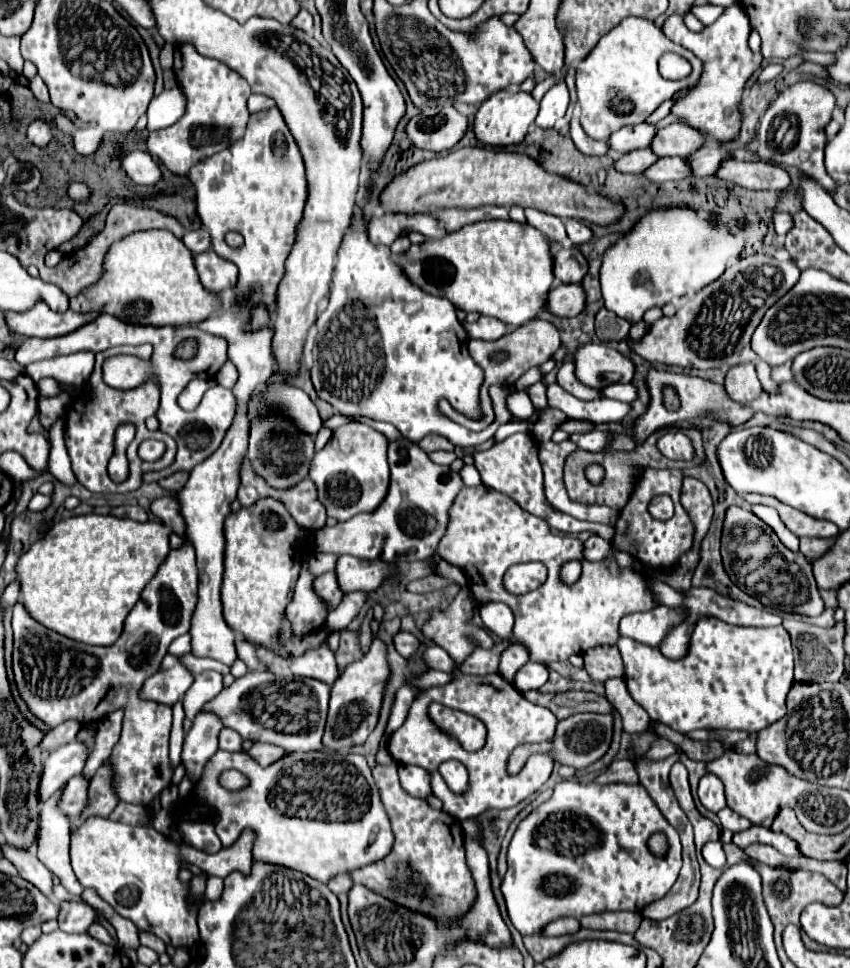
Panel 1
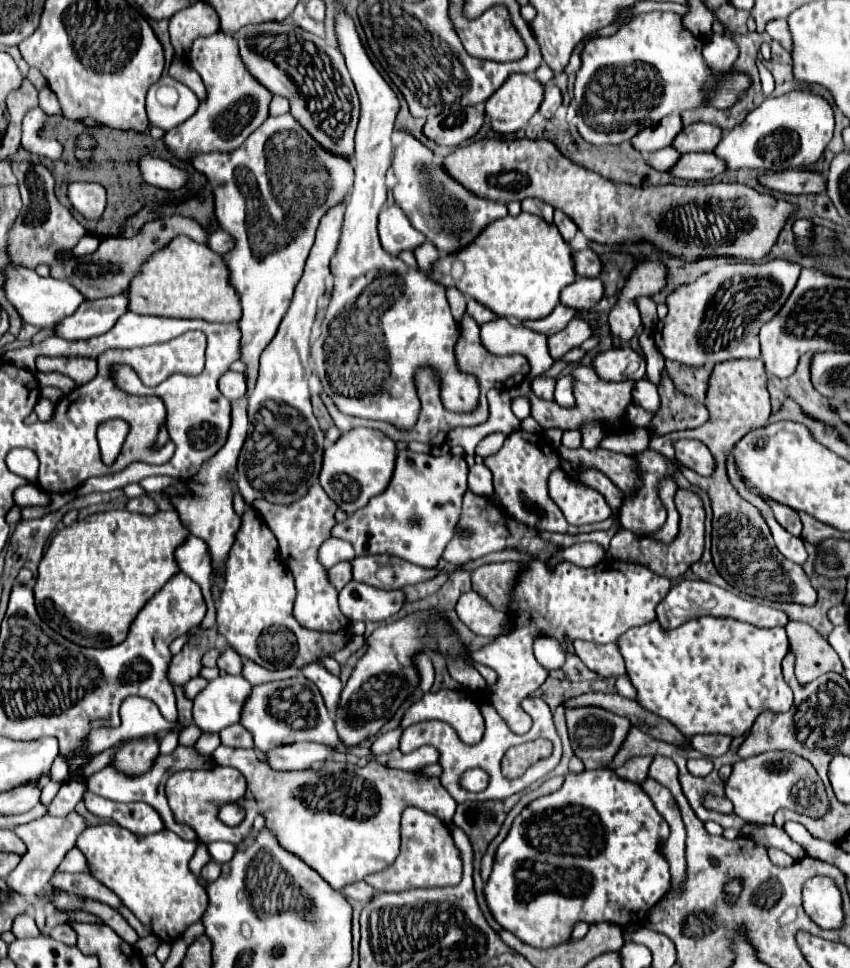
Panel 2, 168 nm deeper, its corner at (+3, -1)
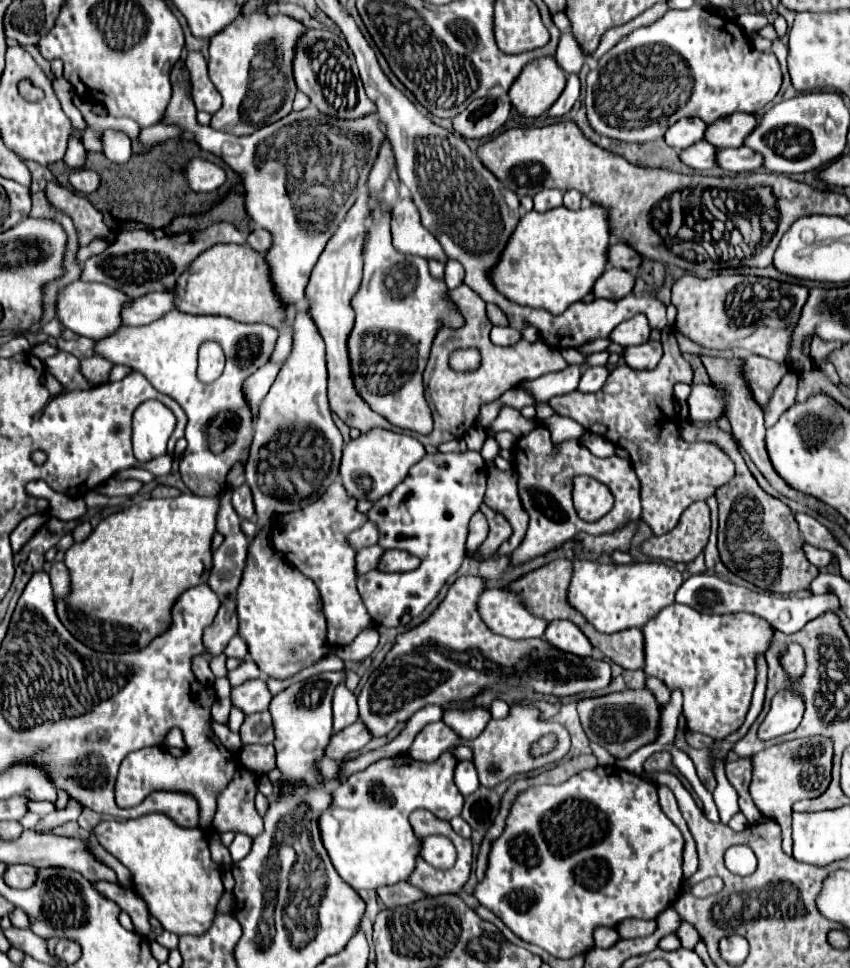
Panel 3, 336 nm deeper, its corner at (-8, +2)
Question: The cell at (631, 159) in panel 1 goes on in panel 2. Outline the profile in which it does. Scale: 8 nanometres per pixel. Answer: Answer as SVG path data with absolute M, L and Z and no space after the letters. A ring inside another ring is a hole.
M666 147L666 149L660 149L656 153L650 153L646 159L654 169L670 171L676 165L676 159L680 159L680 153L674 147Z

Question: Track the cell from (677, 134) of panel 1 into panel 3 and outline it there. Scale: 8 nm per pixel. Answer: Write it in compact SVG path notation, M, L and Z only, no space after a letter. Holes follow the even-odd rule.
M731 114L715 120L705 130L705 140L715 148L739 148L757 120L753 114Z

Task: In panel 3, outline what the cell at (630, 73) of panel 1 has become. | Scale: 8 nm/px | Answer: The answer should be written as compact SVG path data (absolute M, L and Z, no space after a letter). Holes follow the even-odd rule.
M695 4L687 10L667 10L663 18L651 26L637 28L621 38L597 66L587 74L587 120L591 128L607 138L621 142L651 142L665 134L665 130L679 118L697 116L711 124L733 112L755 112L769 104L781 86L781 70L771 52L759 52L751 40L731 18L719 16Z

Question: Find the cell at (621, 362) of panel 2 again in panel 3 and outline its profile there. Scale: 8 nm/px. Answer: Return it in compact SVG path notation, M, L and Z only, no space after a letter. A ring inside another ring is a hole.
M645 342L639 346L627 346L623 352L623 360L633 370L653 370L661 360L661 342Z

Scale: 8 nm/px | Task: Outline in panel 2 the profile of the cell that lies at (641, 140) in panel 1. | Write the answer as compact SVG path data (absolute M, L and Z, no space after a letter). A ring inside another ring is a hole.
M672 113L664 117L656 127L648 127L642 133L638 133L632 139L632 145L642 151L644 155L650 155L652 151L664 149L672 143L672 139L682 131L682 117L678 113Z

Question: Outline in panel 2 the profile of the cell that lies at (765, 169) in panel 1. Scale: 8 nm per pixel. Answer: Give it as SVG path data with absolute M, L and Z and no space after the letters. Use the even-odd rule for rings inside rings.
M782 171L774 175L760 177L760 183L768 189L782 193L822 193L826 191L826 177L818 171Z

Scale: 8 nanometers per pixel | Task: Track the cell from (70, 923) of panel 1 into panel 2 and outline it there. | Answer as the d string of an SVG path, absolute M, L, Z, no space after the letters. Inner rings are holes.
M56 925L50 931L50 937L64 943L64 945L76 945L76 933L68 925Z

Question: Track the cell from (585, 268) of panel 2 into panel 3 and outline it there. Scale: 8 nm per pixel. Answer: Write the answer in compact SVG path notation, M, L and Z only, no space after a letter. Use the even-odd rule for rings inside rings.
M619 242L619 244L611 244L607 248L607 262L609 262L609 266L633 272L639 268L641 256L633 248L629 248L625 242Z

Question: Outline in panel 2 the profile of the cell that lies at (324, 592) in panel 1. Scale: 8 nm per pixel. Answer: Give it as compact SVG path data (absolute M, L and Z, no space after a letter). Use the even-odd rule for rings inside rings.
M350 561L338 563L336 567L328 569L328 575L330 575L330 581L334 583L334 587L340 591L352 579L352 563Z

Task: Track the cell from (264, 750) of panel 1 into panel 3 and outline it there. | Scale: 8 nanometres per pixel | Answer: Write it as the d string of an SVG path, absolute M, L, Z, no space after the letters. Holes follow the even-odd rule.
M355 722L351 726L347 726L341 732L335 732L325 748L325 756L333 758L333 760L343 760L349 752L357 752L361 750L367 742L371 740L371 734L367 732L367 728L361 722Z

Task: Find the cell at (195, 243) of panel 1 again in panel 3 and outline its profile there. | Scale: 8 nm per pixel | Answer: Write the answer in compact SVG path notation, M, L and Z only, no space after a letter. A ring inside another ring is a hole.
M255 226L253 232L247 236L247 244L249 244L251 248L255 248L257 252L265 252L265 250L271 246L271 236L269 236L269 232L265 232L263 228Z

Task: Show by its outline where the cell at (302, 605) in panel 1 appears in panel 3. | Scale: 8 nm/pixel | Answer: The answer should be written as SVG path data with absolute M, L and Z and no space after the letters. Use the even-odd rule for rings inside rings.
M333 482L321 498L305 508L279 514L271 528L273 546L281 550L301 574L315 582L327 618L327 642L335 648L353 642L365 626L373 624L355 586L355 550L347 546L347 534L367 522L365 514L355 510L355 504L355 498L343 490L341 482Z

